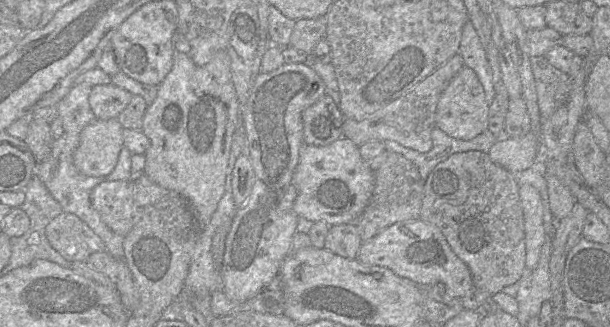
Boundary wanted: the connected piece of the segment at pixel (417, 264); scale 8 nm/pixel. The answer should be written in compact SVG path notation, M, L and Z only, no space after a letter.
M419 218L395 223L373 238L364 241L357 258L365 265L380 266L407 278L417 285L443 283L446 291L442 301L461 299L476 292L468 266L454 253L442 232Z

